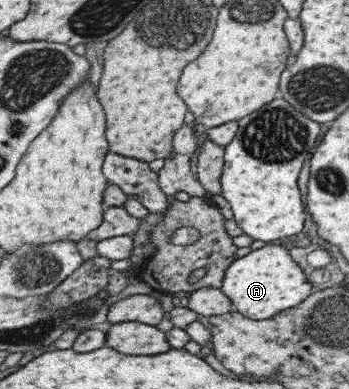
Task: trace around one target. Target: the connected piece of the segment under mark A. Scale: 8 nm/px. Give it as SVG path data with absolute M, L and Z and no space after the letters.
M267 245L236 259L225 270L220 290L231 300L234 311L249 319L264 320L299 305L312 294L312 284L305 275L285 247Z

